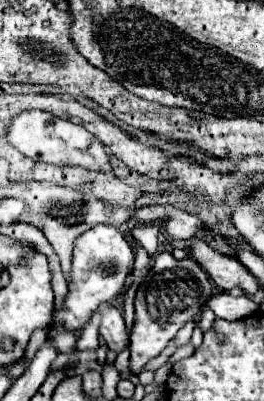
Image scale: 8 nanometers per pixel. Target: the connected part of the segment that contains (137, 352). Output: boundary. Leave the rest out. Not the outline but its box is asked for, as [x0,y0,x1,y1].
[130,252,212,374]

